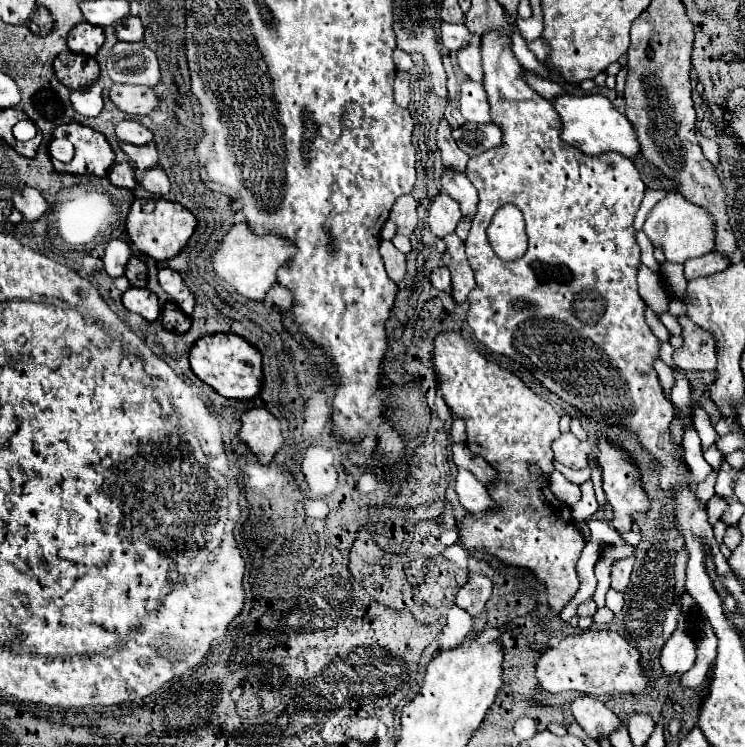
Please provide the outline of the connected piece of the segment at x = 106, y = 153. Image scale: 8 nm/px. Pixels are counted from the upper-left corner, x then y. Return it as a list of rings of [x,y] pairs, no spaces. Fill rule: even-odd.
[[[59,125],[55,129],[55,137],[67,137],[75,147],[75,157],[69,163],[61,163],[57,159],[51,161],[59,173],[93,173],[97,177],[105,177],[115,163],[115,153],[107,137],[87,125]]]

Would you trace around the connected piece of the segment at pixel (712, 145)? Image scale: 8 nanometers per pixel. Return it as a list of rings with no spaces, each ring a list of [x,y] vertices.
[[[699,130],[696,131],[697,140],[702,147],[703,153],[705,152],[706,158],[713,164],[719,164],[719,145],[715,139],[704,137]]]

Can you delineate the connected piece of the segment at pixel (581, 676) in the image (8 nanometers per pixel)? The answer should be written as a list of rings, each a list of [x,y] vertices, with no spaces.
[[[585,629],[557,641],[539,657],[537,679],[543,691],[549,693],[577,691],[597,697],[615,693],[641,693],[649,691],[653,683],[641,665],[641,653],[633,649],[621,635],[605,629]]]

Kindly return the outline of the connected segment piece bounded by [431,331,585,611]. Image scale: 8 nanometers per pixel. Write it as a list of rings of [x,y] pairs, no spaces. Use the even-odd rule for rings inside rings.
[[[437,333],[433,339],[431,365],[447,407],[467,425],[467,435],[473,443],[467,447],[491,463],[499,475],[497,485],[489,489],[499,511],[477,517],[471,525],[465,525],[459,543],[471,553],[485,549],[499,557],[501,563],[531,569],[539,581],[545,581],[551,609],[561,611],[579,587],[575,563],[585,541],[571,521],[569,507],[557,501],[547,485],[549,473],[553,471],[551,443],[561,435],[557,411],[525,387],[517,375],[487,361],[457,333]],[[529,461],[541,467],[541,477],[527,471]]]

